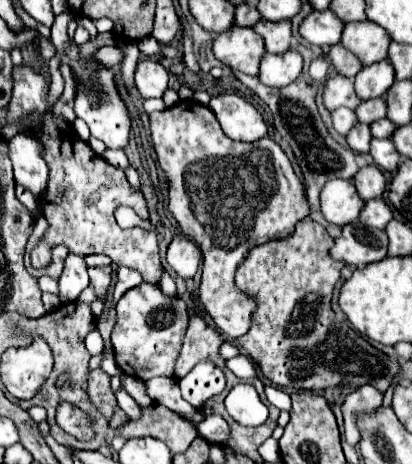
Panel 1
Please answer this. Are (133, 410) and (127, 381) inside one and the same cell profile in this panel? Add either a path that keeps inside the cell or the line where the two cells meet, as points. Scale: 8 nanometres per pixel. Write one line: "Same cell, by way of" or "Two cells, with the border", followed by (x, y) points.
Two cells, with the border (122, 388), (124, 388), (124, 390), (136, 401), (136, 404), (138, 404), (138, 406), (141, 407)

